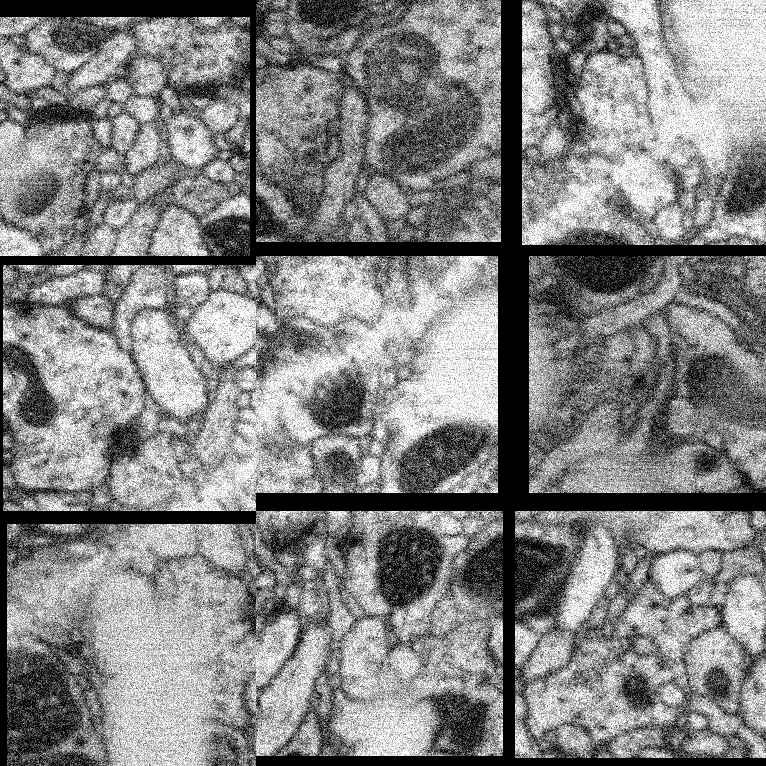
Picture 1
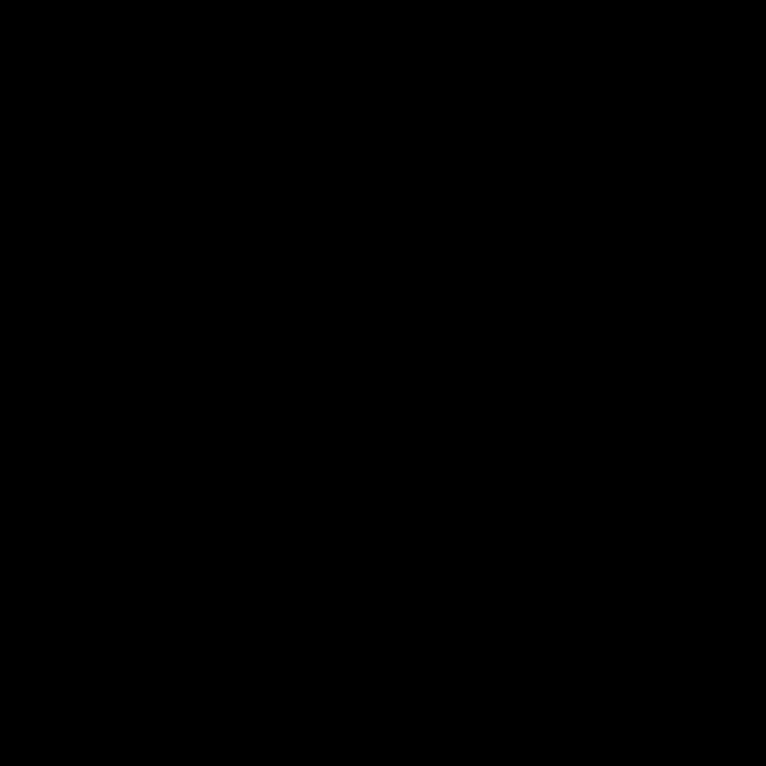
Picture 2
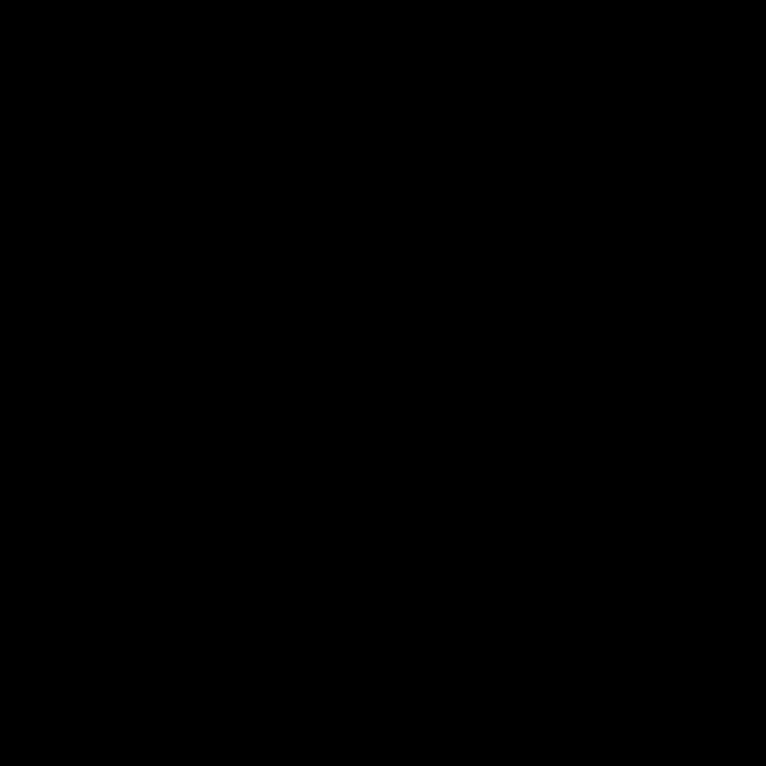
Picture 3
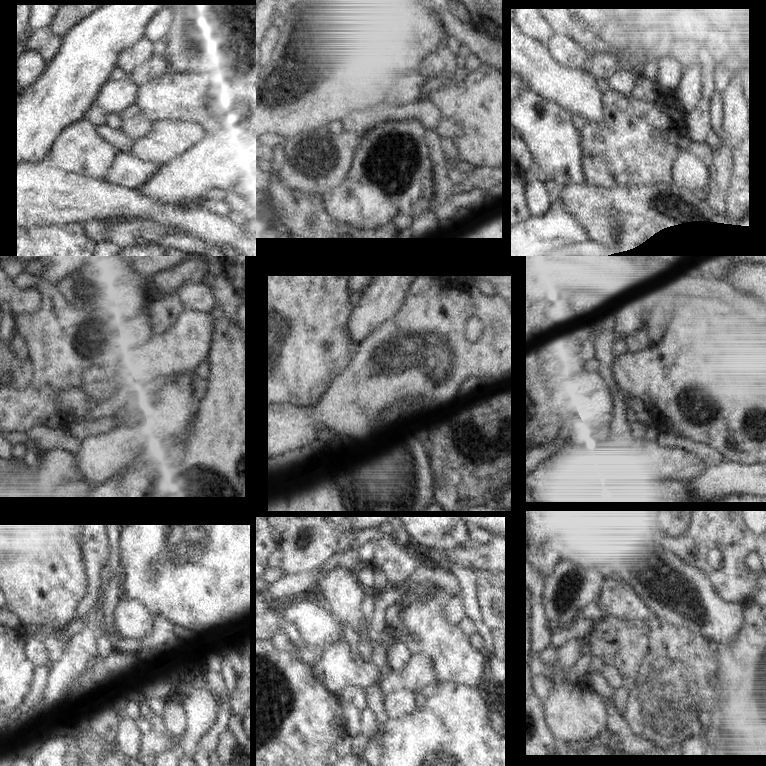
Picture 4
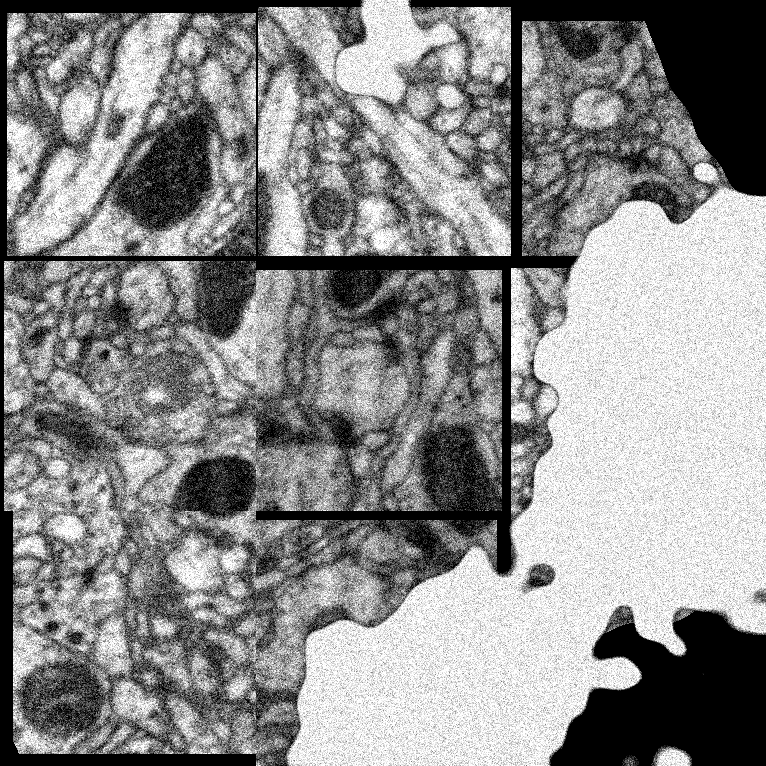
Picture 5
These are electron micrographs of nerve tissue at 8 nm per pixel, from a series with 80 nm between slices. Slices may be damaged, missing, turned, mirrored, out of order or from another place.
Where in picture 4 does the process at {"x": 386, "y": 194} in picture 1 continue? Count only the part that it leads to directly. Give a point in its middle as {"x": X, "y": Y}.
{"x": 132, "y": 618}

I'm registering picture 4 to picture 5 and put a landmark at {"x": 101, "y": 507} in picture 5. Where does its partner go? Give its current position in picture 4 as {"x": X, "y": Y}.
{"x": 747, "y": 576}

